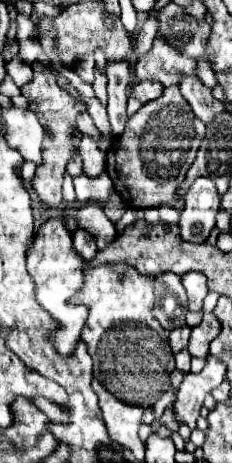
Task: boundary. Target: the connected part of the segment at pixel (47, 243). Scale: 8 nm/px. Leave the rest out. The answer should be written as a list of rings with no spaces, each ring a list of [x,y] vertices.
[[[62,218],[46,220],[38,228],[38,232],[36,232],[36,236],[34,236],[34,240],[28,248],[28,272],[32,274],[34,284],[36,284],[38,304],[56,322],[56,330],[48,334],[48,340],[62,358],[68,358],[76,350],[76,346],[80,342],[82,326],[84,326],[86,316],[88,316],[86,306],[74,306],[74,304],[67,302],[68,293],[78,292],[83,286],[84,274],[82,270],[84,266],[85,261],[72,248],[72,234],[64,226],[64,220]]]

